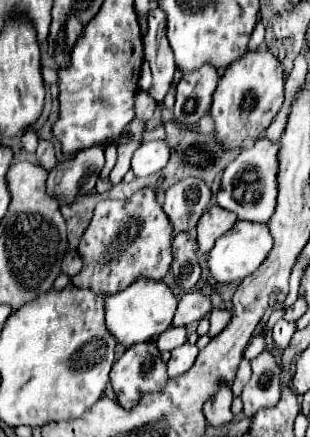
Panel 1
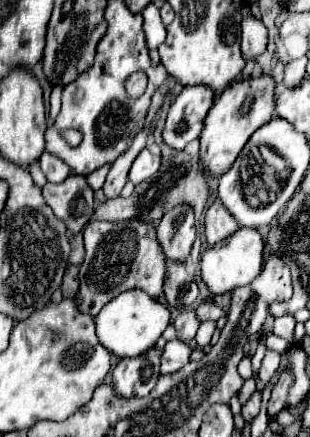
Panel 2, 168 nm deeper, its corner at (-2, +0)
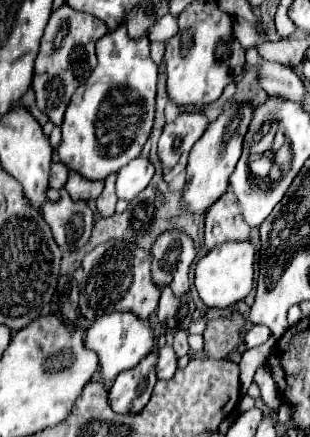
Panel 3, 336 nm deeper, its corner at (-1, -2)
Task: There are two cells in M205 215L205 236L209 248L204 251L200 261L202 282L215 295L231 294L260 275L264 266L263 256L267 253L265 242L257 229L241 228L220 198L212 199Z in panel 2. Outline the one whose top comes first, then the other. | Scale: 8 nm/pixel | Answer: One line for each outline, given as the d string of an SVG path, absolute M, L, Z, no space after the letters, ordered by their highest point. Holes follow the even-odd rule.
M220 198L212 199L205 215L205 236L209 247L216 245L223 239L227 239L240 227L234 215L230 214Z
M239 227L233 235L204 251L200 261L202 282L215 295L231 294L238 287L252 283L260 275L266 253L264 239L257 229Z

